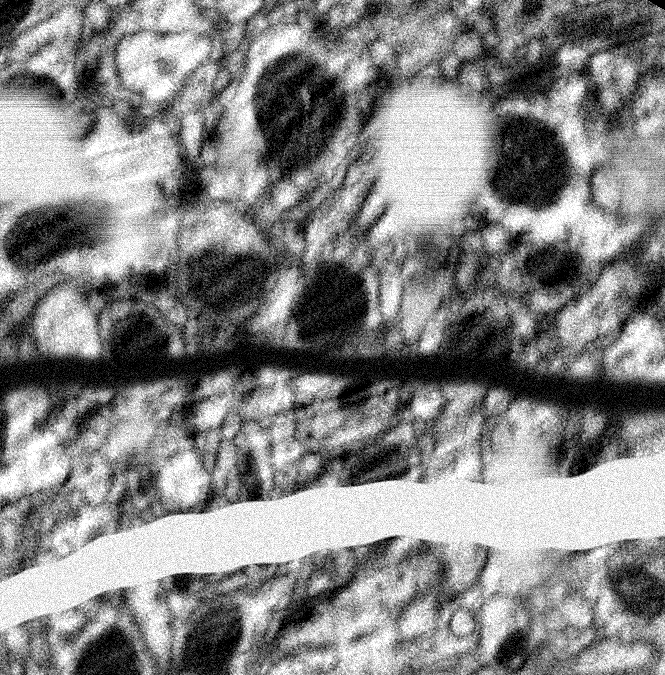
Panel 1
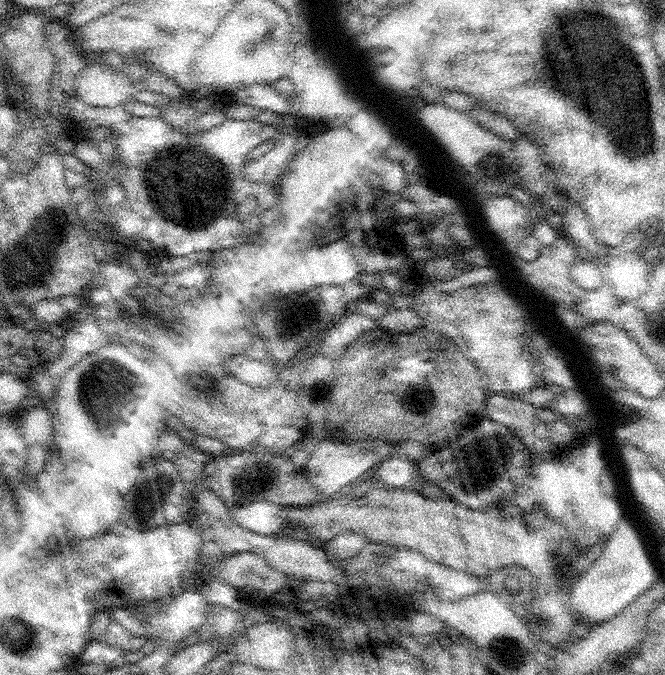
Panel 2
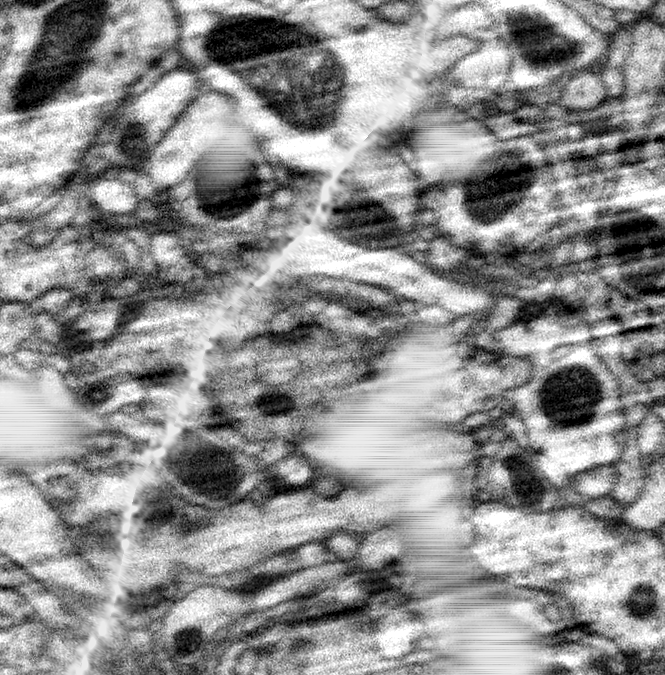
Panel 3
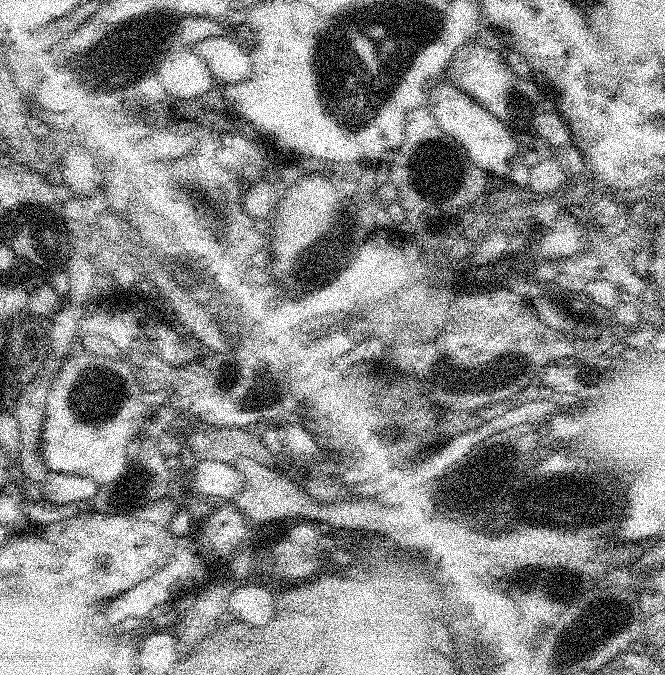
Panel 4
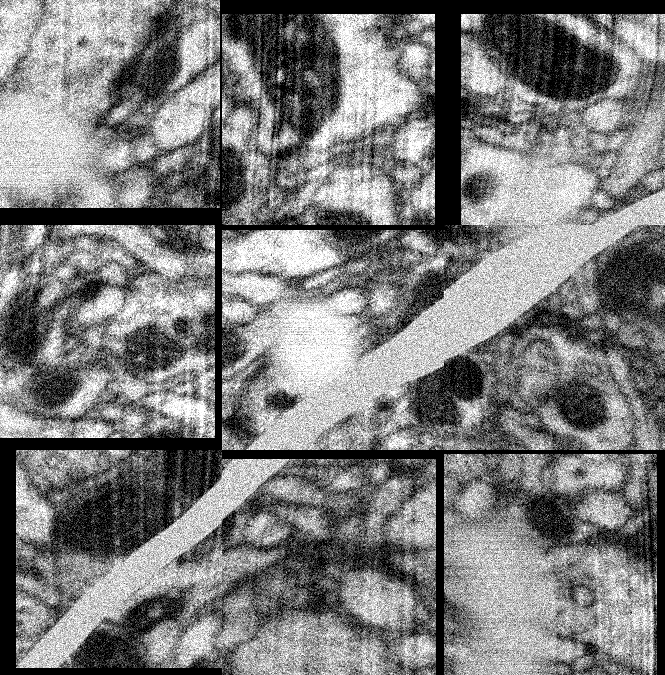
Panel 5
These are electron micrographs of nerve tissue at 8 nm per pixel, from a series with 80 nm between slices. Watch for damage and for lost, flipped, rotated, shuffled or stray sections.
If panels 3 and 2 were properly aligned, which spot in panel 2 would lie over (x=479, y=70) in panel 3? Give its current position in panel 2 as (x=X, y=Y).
(x=240, y=68)

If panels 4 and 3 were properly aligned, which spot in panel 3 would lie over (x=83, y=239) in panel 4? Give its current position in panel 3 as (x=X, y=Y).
(x=595, y=252)

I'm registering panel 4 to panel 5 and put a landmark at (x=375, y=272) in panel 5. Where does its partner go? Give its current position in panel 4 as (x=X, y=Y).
(x=293, y=320)

